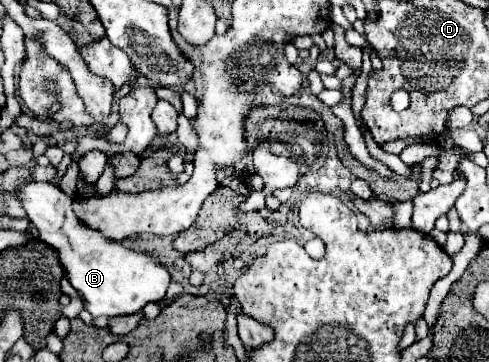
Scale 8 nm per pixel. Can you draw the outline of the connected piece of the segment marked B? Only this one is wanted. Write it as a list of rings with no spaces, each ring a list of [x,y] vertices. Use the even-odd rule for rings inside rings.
[[[18,182],[16,198],[26,210],[30,222],[38,228],[40,240],[54,246],[68,274],[70,284],[80,294],[84,308],[94,316],[124,316],[142,310],[148,302],[160,302],[168,290],[168,270],[142,252],[134,252],[120,242],[112,242],[92,228],[80,224],[72,212],[72,198],[50,182]]]

